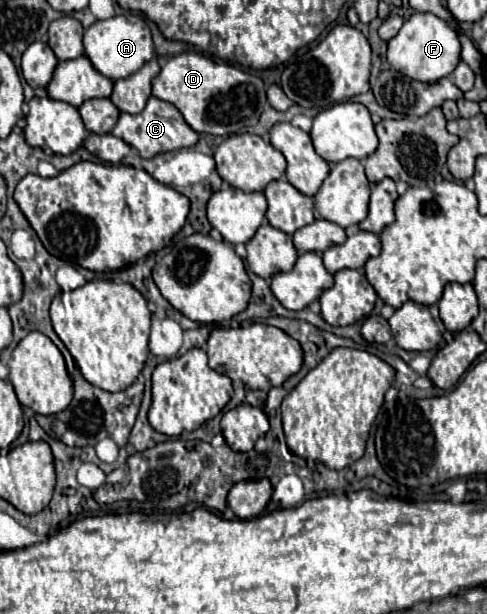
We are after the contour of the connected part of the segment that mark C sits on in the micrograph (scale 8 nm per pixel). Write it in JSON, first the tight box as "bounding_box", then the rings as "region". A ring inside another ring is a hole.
{"bounding_box":[112,96,198,158],"region":[[[154,96],[148,100],[146,108],[140,114],[122,112],[112,134],[116,138],[122,138],[126,144],[134,146],[142,158],[152,158],[156,154],[180,150],[180,148],[192,148],[198,142],[198,134],[184,122],[182,114],[170,102],[158,100]]]}

